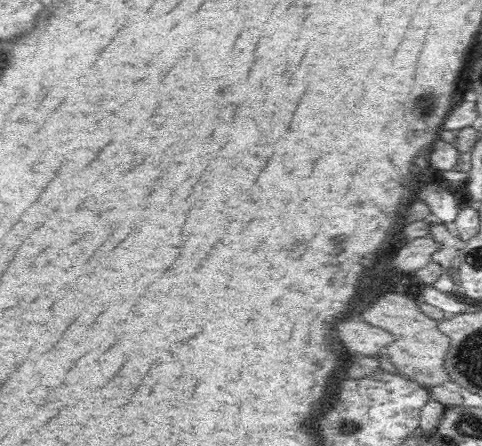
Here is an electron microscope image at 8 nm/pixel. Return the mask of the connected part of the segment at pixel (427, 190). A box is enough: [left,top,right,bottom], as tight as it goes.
[419,183,460,223]

